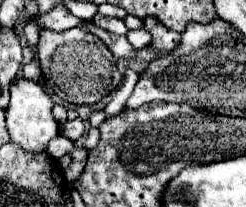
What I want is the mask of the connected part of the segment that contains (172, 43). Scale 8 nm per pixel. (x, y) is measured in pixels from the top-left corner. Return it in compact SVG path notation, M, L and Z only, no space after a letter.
M148 16L144 20L144 30L150 32L152 36L152 42L150 42L150 48L154 50L156 56L164 56L164 54L170 54L172 48L178 46L178 40L180 40L180 34L174 32L174 30L168 30L164 28L162 24L158 24L158 20L154 20L152 16Z

